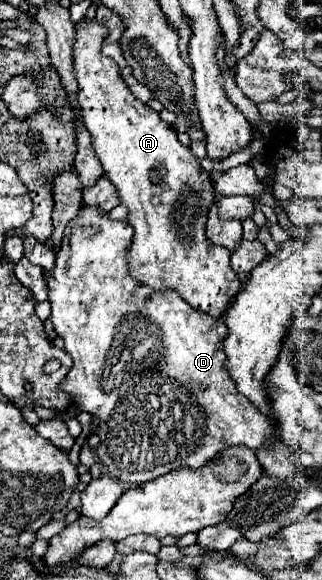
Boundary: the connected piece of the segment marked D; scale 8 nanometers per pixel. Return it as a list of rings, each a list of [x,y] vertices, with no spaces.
[[[82,204],[78,218],[74,218],[68,224],[68,230],[64,234],[64,240],[60,244],[60,248],[56,250],[56,264],[52,270],[46,272],[46,282],[48,282],[48,298],[52,304],[52,314],[50,314],[50,322],[54,324],[54,330],[58,332],[58,336],[64,338],[64,350],[72,356],[74,366],[68,372],[68,376],[62,382],[62,390],[66,390],[68,394],[74,396],[74,402],[86,410],[92,412],[94,416],[100,418],[100,446],[96,450],[100,462],[108,468],[110,476],[120,478],[124,482],[130,484],[144,484],[148,480],[154,480],[170,470],[178,470],[178,466],[190,466],[192,470],[202,468],[206,462],[210,462],[212,458],[216,458],[222,450],[230,448],[230,446],[246,446],[250,450],[256,452],[258,462],[264,468],[264,474],[272,476],[272,478],[292,478],[296,474],[300,474],[300,466],[298,466],[298,456],[294,450],[290,450],[284,442],[280,442],[280,438],[276,436],[276,428],[270,422],[270,418],[266,414],[262,414],[258,410],[258,406],[254,406],[244,394],[240,394],[234,386],[234,380],[230,378],[230,372],[226,370],[226,354],[224,354],[224,338],[228,334],[228,328],[224,322],[210,318],[208,314],[202,314],[198,310],[194,310],[182,296],[178,296],[178,292],[174,290],[150,290],[150,286],[142,286],[142,282],[138,282],[136,278],[130,276],[128,272],[128,248],[132,242],[132,226],[126,220],[112,220],[108,216],[108,212],[100,212],[100,208],[96,206],[86,206]]]

